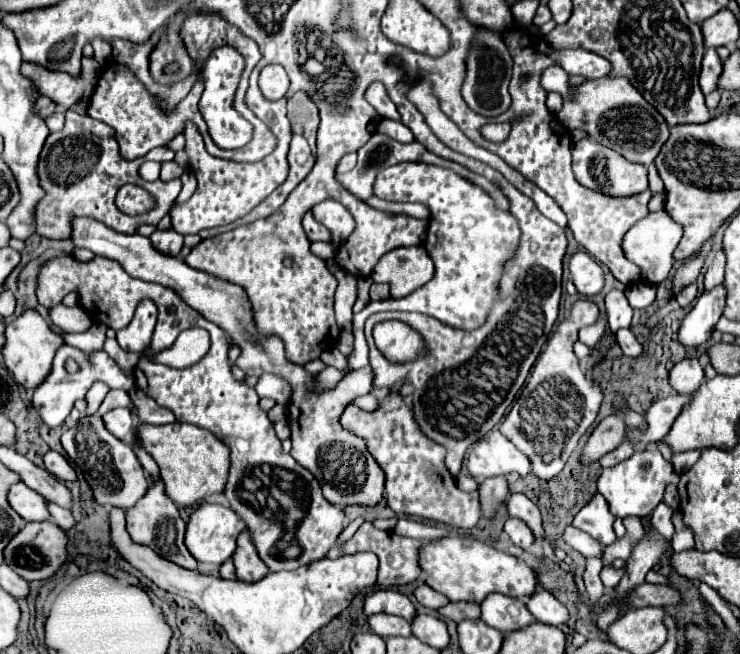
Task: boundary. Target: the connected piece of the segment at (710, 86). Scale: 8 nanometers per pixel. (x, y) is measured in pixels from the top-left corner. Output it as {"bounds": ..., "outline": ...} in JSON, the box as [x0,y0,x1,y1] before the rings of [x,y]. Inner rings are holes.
{"bounds":[699,50,723,94],"outline":[[[707,50],[703,56],[703,68],[699,74],[699,86],[703,90],[703,94],[709,94],[717,88],[719,82],[719,74],[723,70],[723,62],[719,60],[715,50]]]}

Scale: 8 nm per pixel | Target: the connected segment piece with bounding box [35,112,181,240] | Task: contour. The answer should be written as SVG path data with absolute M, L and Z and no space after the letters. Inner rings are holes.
M67 112L63 130L51 132L47 136L47 142L39 156L37 176L39 176L41 188L45 190L45 196L35 206L35 224L37 224L35 232L39 236L47 236L47 238L55 238L55 240L69 238L73 216L95 218L95 220L103 222L107 228L121 232L121 234L135 234L141 224L157 226L159 220L169 212L175 198L179 196L181 182L179 180L145 182L137 170L145 160L167 162L167 160L173 160L173 156L175 156L175 152L161 146L161 148L151 150L151 154L145 154L143 158L125 160L119 154L119 144L115 138L115 130L111 126L107 126L105 122L99 122L91 116L79 116L75 112ZM123 184L137 184L143 190L147 190L155 198L153 210L149 210L141 216L123 214L115 206L117 190Z

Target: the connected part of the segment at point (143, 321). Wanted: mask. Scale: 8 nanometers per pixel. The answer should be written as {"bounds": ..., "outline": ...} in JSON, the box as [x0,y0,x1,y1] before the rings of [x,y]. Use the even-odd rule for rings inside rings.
{"bounds":[117,302,155,352],"outline":[[[141,302],[133,322],[117,332],[117,342],[123,350],[129,352],[141,352],[143,346],[151,340],[155,326],[155,304],[153,302]]]}

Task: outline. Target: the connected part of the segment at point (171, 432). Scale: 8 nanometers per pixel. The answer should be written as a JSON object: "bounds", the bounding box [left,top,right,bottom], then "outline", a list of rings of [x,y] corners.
{"bounds":[137,424,229,508],"outline":[[[141,424],[137,428],[137,436],[143,442],[143,448],[155,458],[161,470],[161,478],[165,482],[165,494],[179,506],[187,508],[203,502],[213,494],[221,494],[225,490],[227,474],[229,474],[229,448],[227,444],[211,434],[209,430],[197,428],[193,424],[165,424],[151,426]]]}

